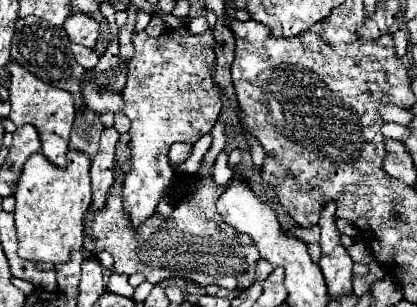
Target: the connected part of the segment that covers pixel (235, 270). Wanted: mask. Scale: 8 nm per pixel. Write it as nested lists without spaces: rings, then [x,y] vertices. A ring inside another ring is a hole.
[[[180,174],[176,178],[172,216],[168,220],[162,220],[154,214],[138,228],[138,232],[132,232],[128,216],[122,210],[122,184],[114,182],[102,212],[88,210],[86,214],[84,230],[88,232],[88,236],[84,240],[84,248],[92,254],[108,250],[114,256],[112,272],[140,272],[152,284],[158,284],[164,278],[186,278],[198,282],[200,286],[218,284],[228,290],[250,286],[260,254],[254,246],[240,246],[236,242],[236,232],[216,212],[216,200],[224,192],[224,188],[214,186],[210,178],[206,178],[204,182]]]

